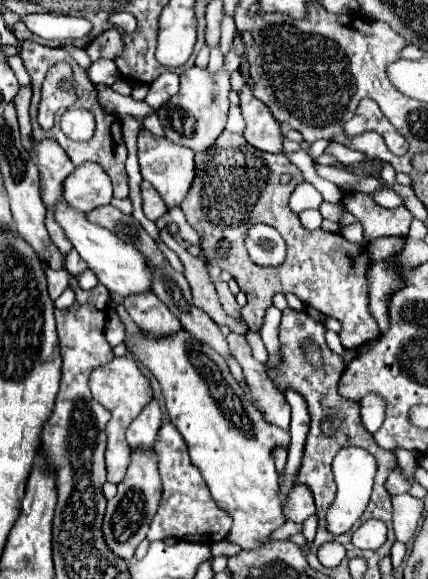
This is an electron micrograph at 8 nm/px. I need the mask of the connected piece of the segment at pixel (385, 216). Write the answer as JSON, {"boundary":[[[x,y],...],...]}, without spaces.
{"boundary":[[[361,192],[345,197],[343,203],[350,213],[362,221],[368,241],[388,235],[408,235],[412,213],[406,207],[384,209],[370,201],[368,194]]]}

